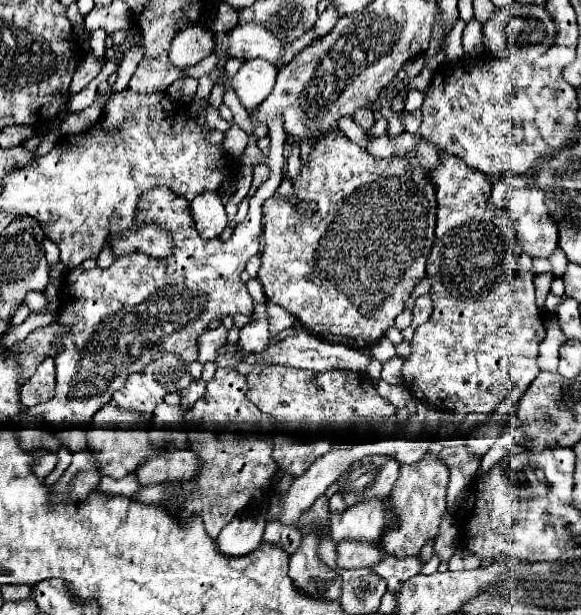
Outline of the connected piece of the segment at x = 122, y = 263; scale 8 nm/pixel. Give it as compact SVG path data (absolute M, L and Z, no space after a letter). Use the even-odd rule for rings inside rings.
M283 115L273 117L267 127L271 139L267 167L271 175L251 197L249 213L245 221L235 227L229 241L201 239L187 199L175 195L167 187L155 187L139 199L135 227L159 225L167 229L173 239L173 251L169 257L153 259L147 253L135 251L131 255L117 257L107 269L75 267L69 271L69 297L63 297L57 317L57 323L61 325L61 339L55 355L55 397L27 409L25 413L31 419L41 419L55 427L75 427L55 431L61 445L71 453L87 449L85 429L81 429L83 425L79 423L89 423L91 415L95 415L103 403L109 403L113 393L123 387L127 375L145 371L151 361L157 361L165 353L179 355L181 361L189 365L197 359L197 339L211 321L235 313L253 313L253 299L241 281L241 273L245 271L245 263L259 253L261 207L283 179L283 149L287 139Z

